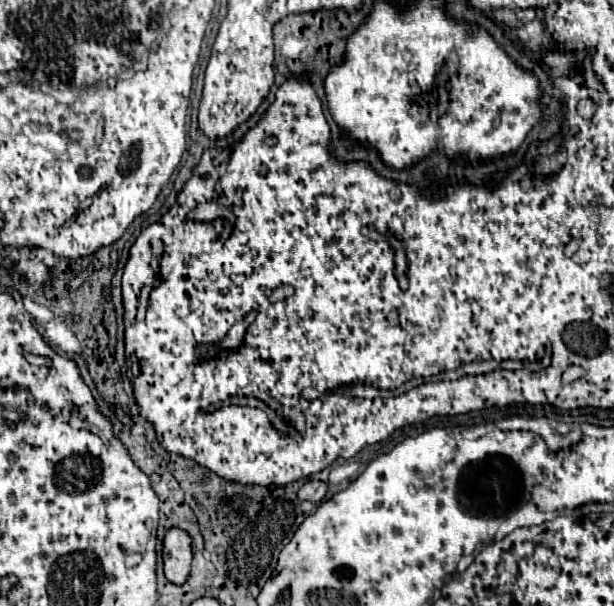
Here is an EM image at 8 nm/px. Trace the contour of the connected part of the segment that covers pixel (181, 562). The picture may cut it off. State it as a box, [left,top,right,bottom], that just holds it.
[163,529,191,585]

